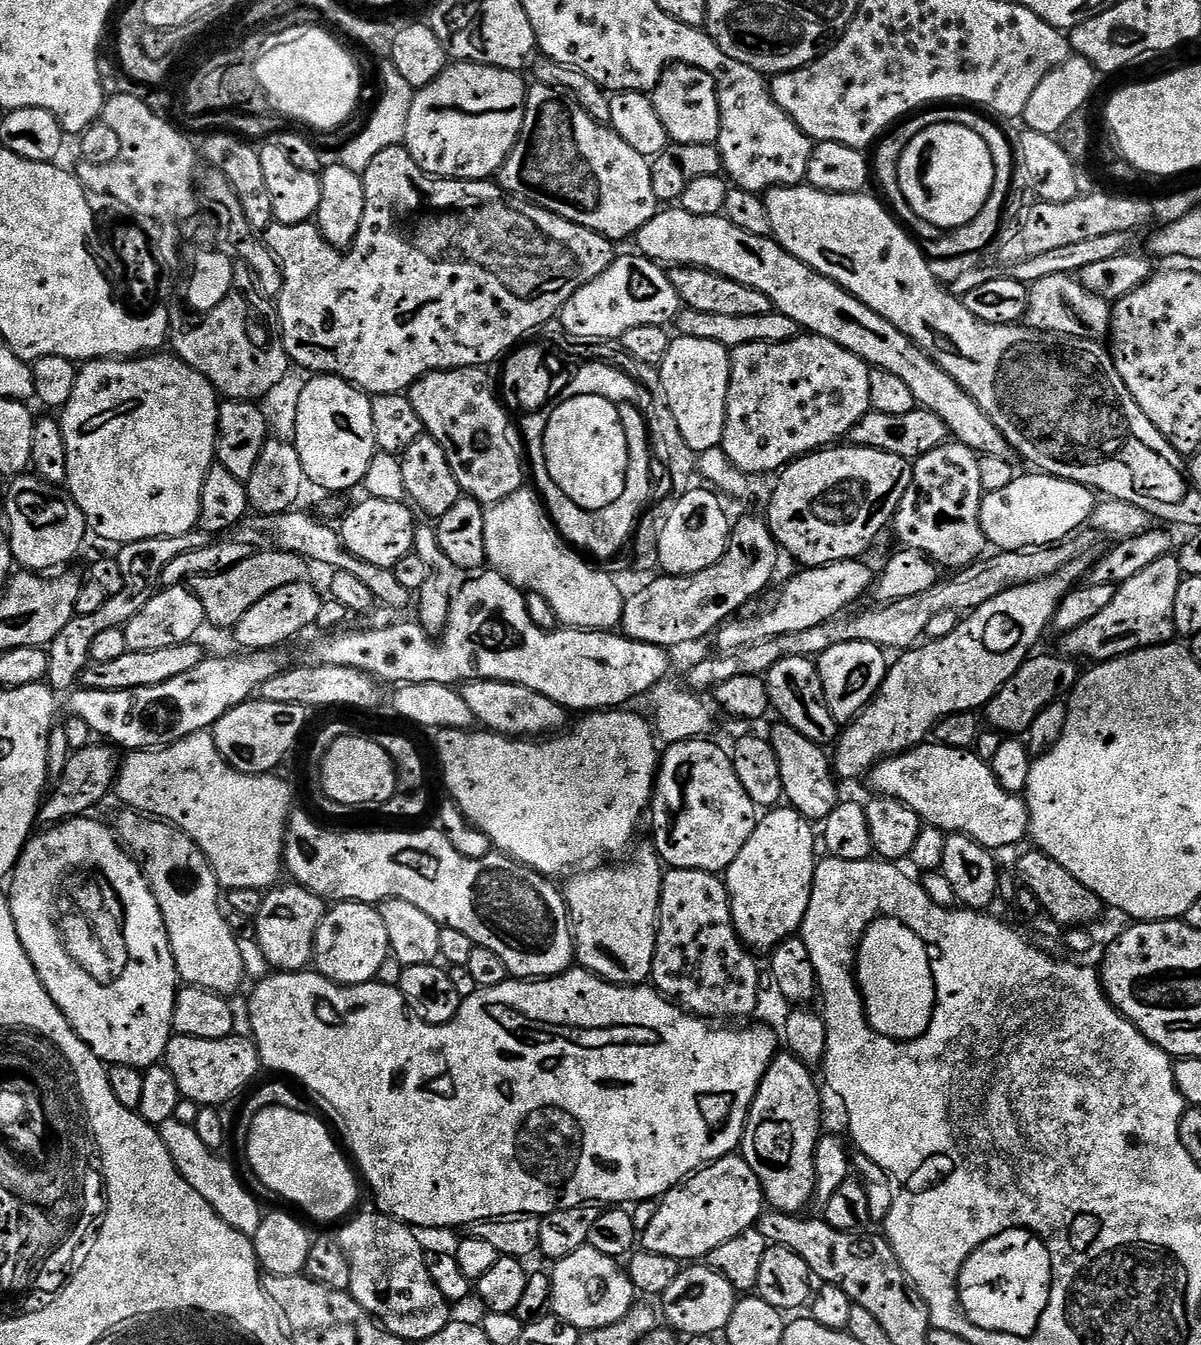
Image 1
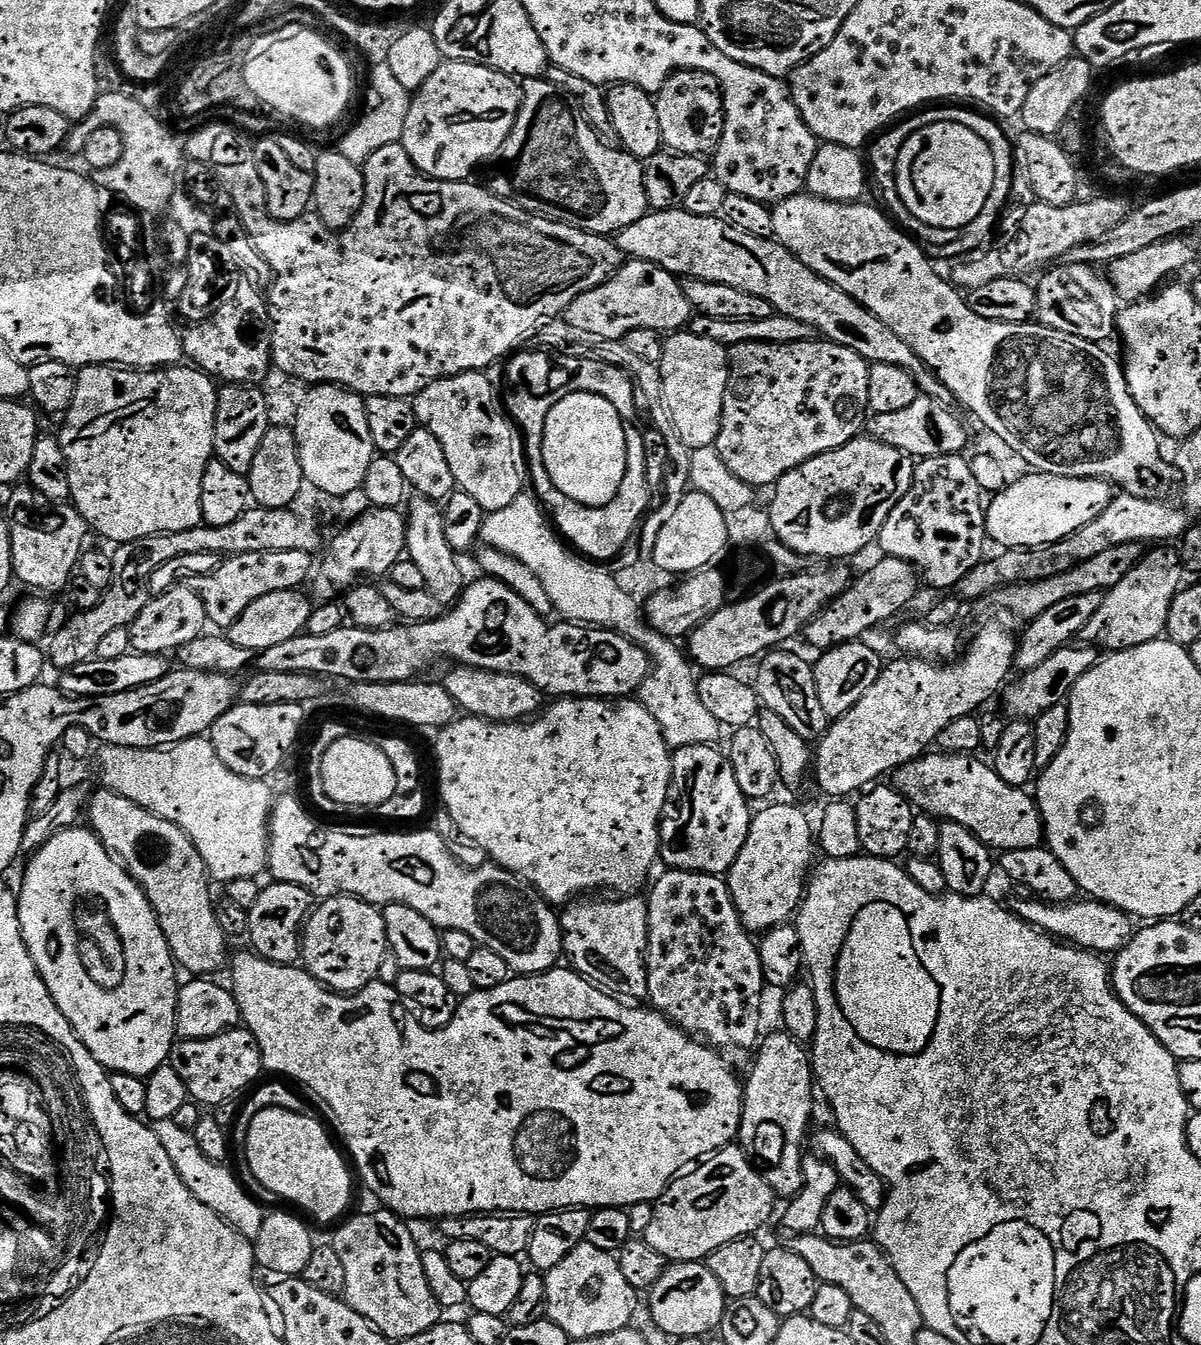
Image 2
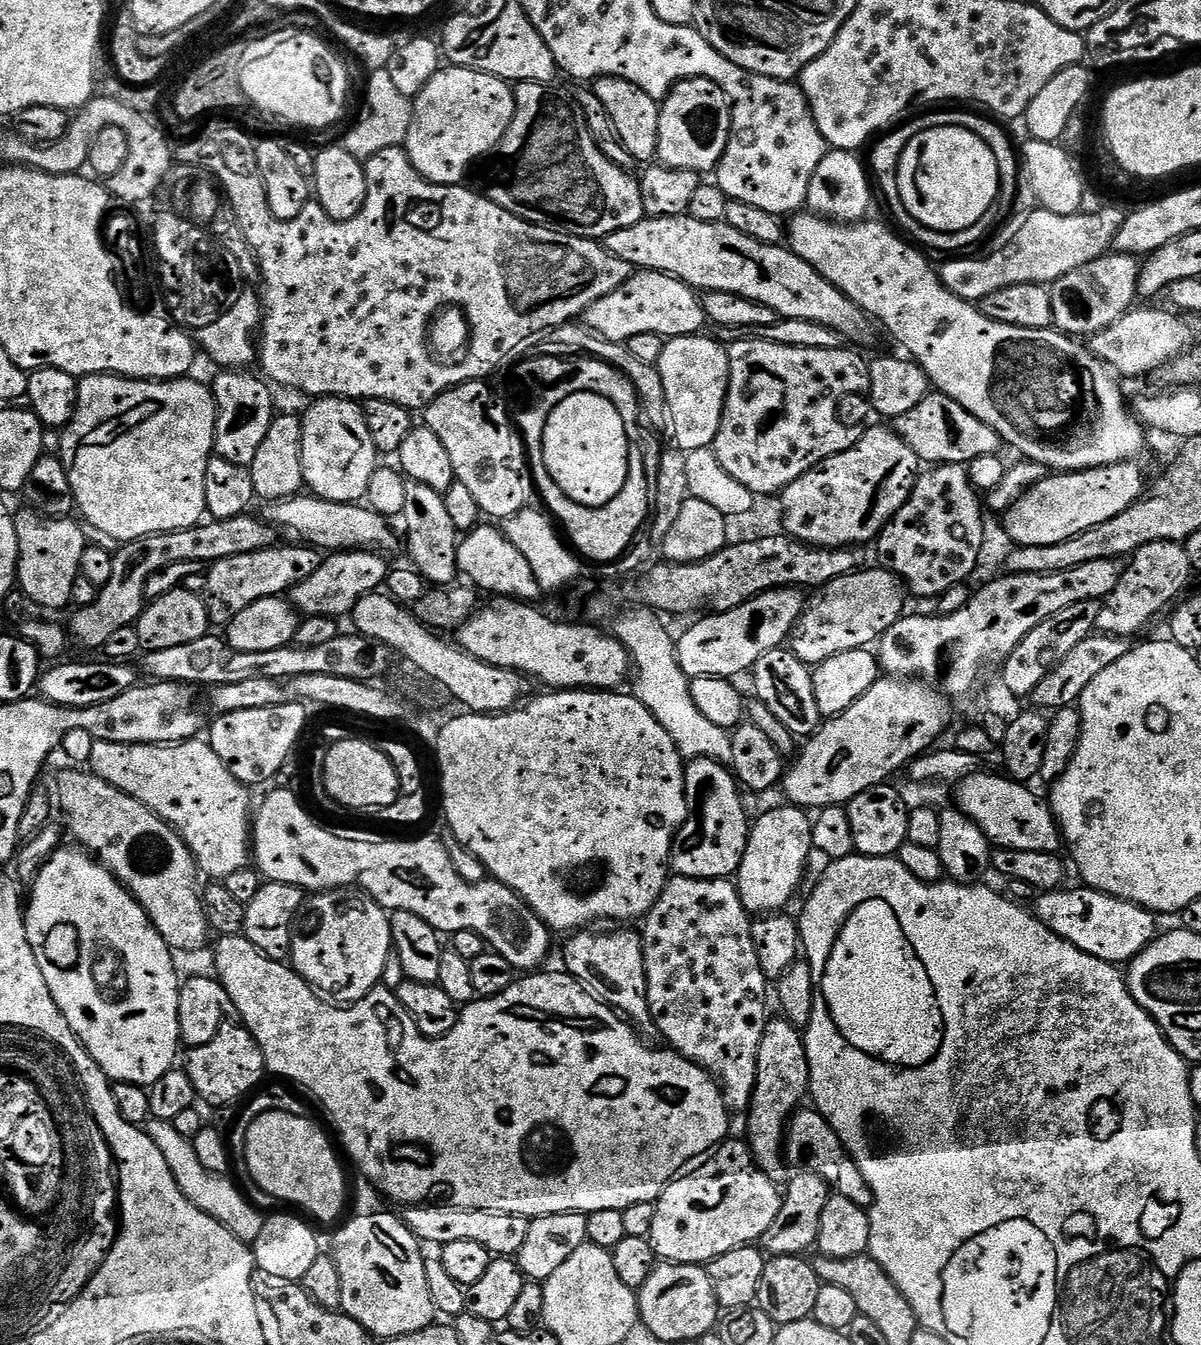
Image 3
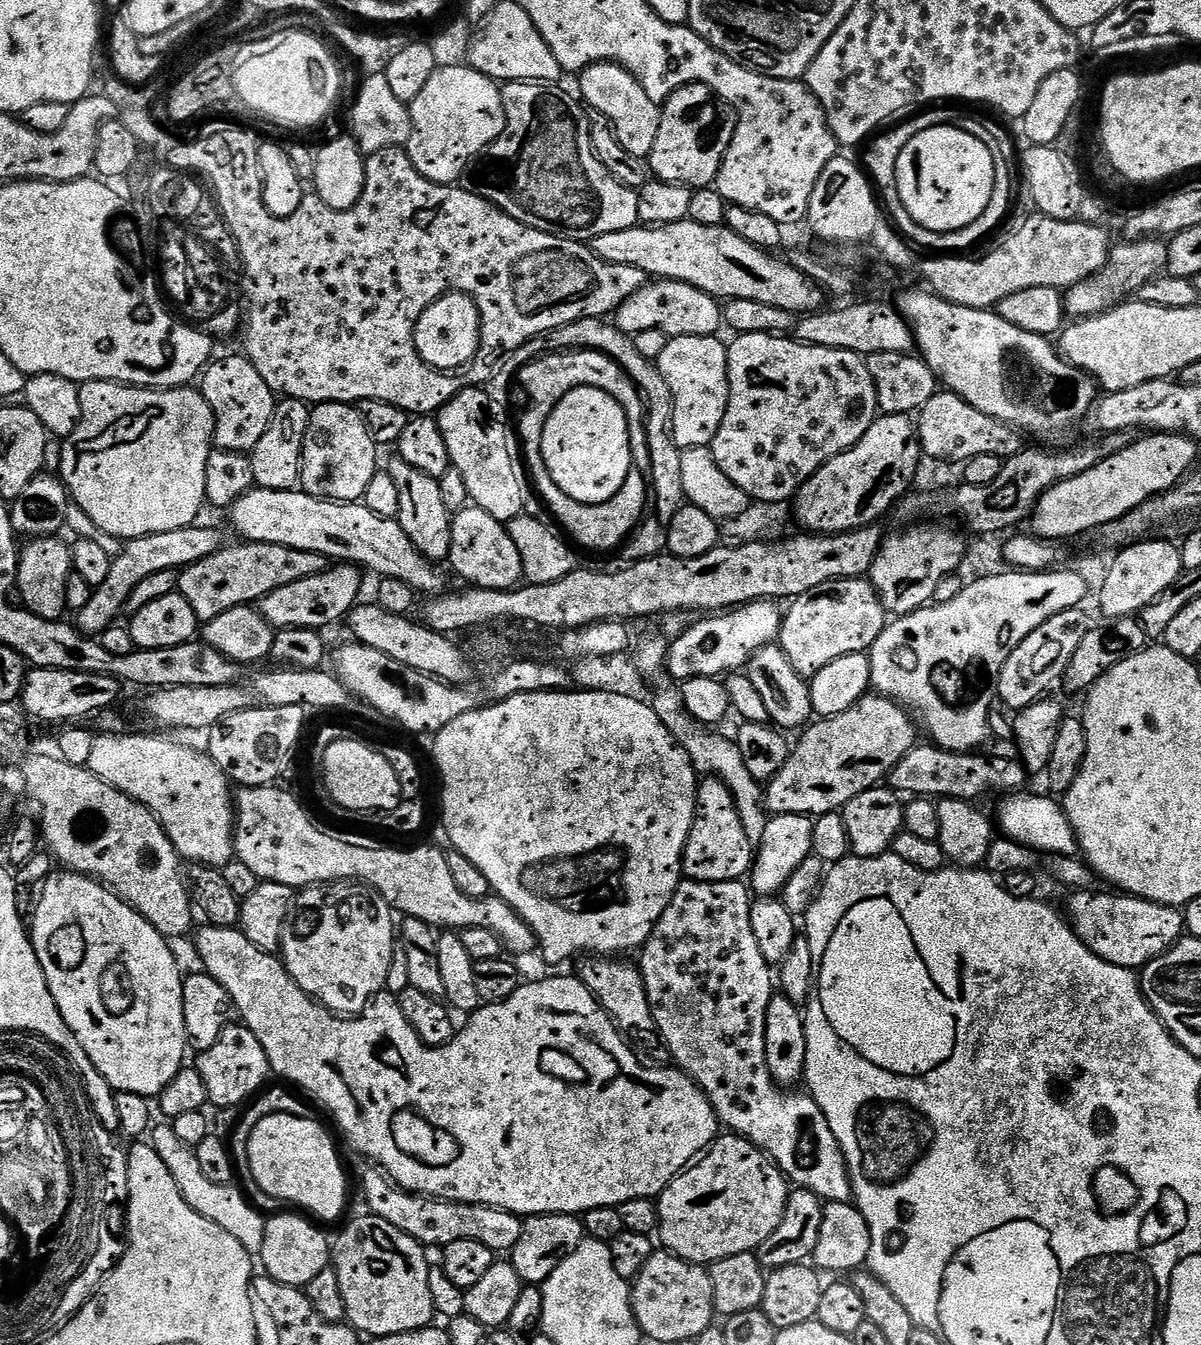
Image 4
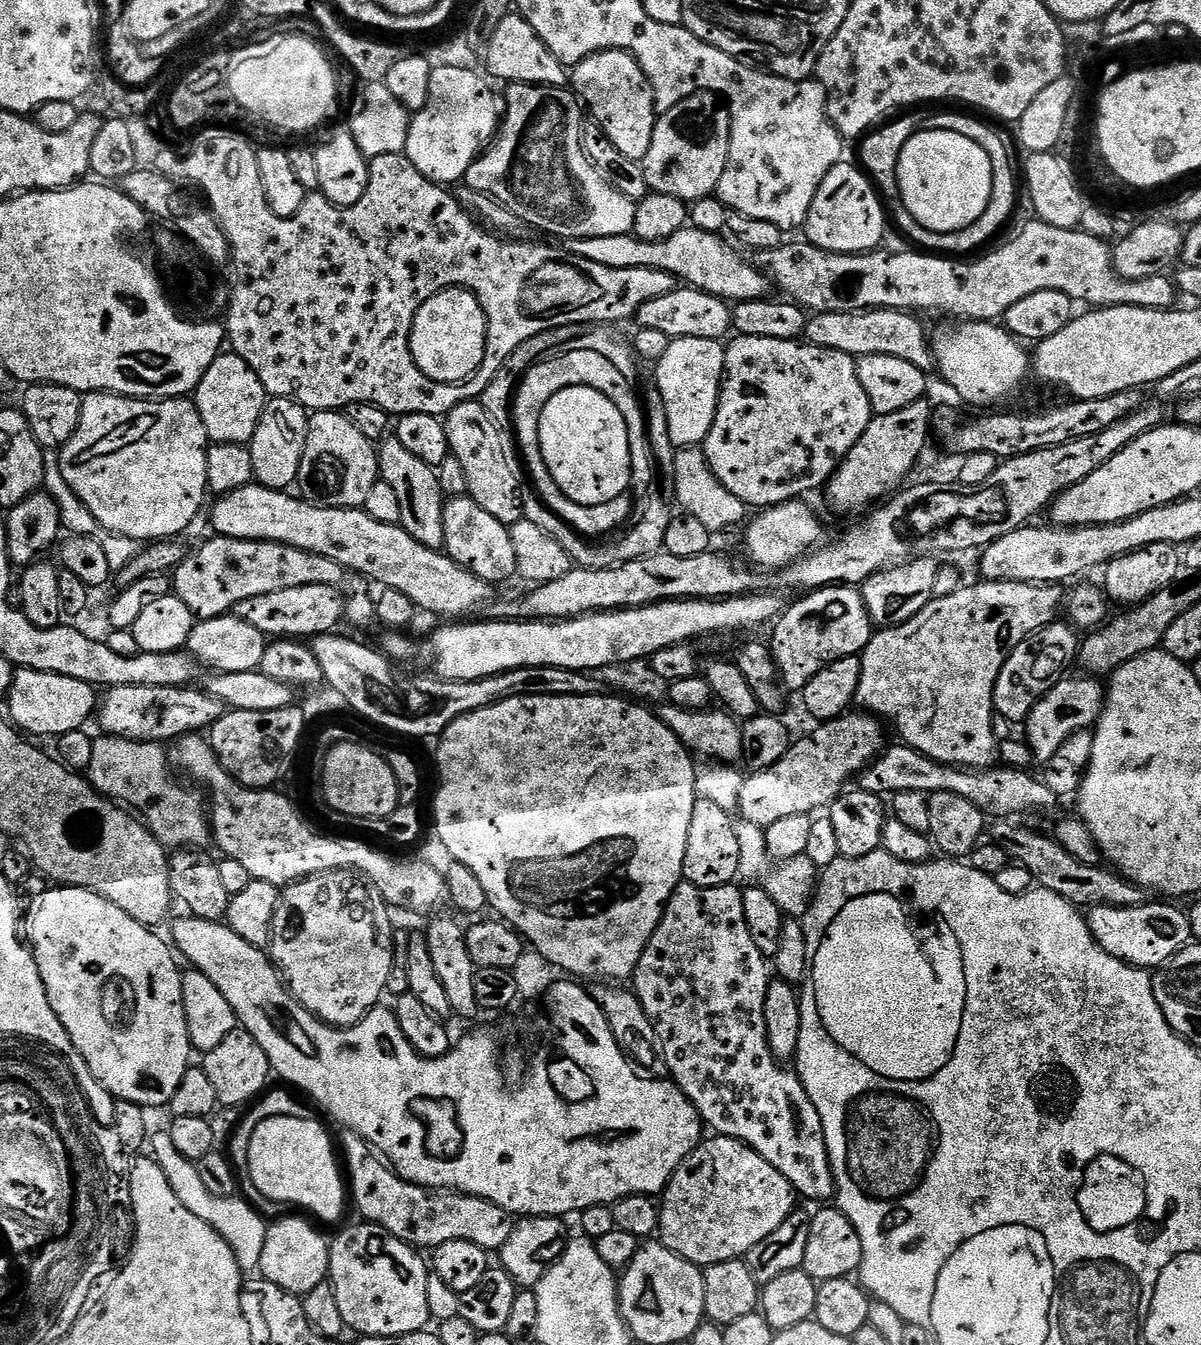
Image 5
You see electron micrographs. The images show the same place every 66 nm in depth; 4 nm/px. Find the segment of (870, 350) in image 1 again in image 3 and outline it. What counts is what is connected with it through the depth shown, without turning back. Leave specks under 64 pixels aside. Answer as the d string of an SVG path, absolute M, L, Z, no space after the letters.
M687 214L650 216L639 220L634 226L626 226L626 230L614 230L614 234L603 237L602 243L607 248L609 256L622 258L622 262L631 264L633 269L665 272L677 276L683 284L689 284L690 287L704 292L738 294L762 306L770 306L770 310L774 310L777 317L786 320L802 318L806 322L830 326L849 341L866 339L874 327L868 313L863 312L845 292L838 290L826 278L822 278L814 270L814 266L810 266L805 260L793 254L791 248L778 244L763 244L754 238L746 238L746 234L738 234L738 230L723 222L719 224L698 222Z

